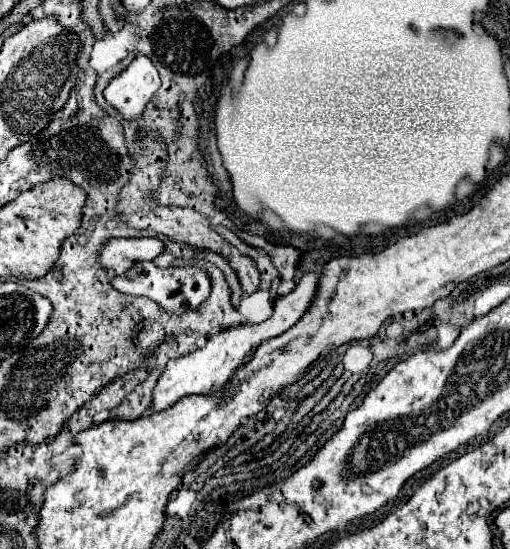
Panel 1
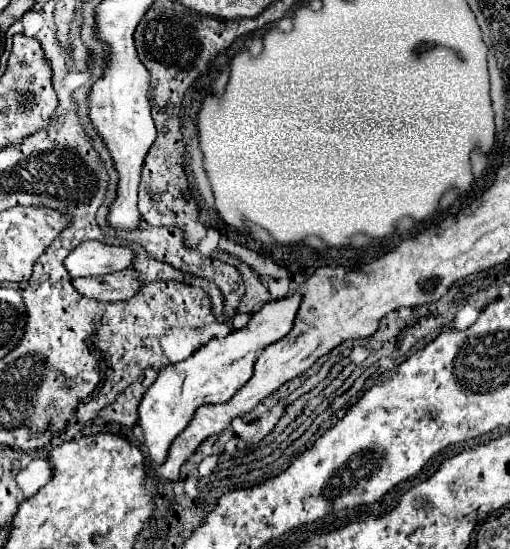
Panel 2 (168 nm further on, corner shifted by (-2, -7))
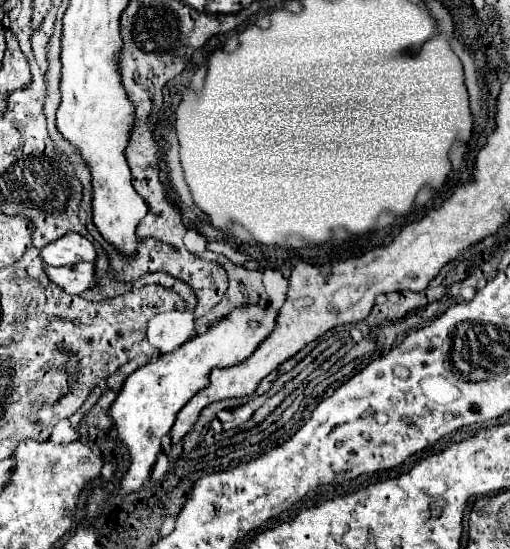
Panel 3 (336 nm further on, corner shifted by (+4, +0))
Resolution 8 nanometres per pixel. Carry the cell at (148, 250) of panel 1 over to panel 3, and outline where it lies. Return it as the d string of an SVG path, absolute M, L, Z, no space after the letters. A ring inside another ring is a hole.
M67 233L59 237L57 241L45 245L41 249L41 259L45 265L61 267L61 265L73 265L79 261L95 261L95 247L89 239L85 239L79 233Z

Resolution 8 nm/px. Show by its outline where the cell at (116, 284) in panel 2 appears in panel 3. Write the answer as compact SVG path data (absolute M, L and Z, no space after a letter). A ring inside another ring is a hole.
M75 263L65 267L45 267L45 275L69 295L79 295L95 285L93 263Z

